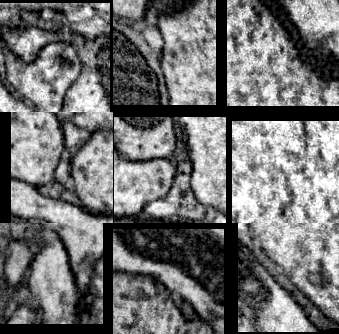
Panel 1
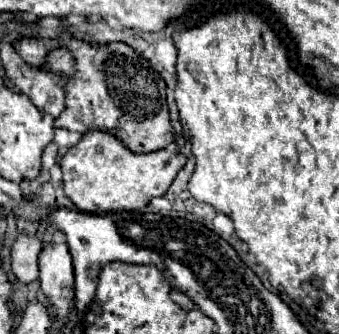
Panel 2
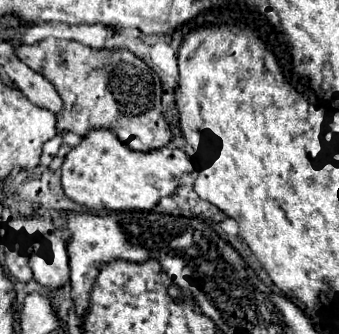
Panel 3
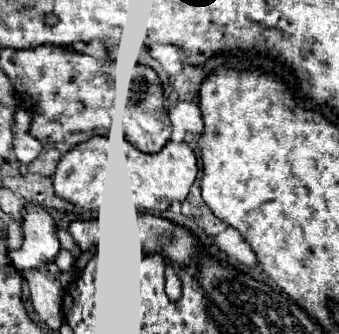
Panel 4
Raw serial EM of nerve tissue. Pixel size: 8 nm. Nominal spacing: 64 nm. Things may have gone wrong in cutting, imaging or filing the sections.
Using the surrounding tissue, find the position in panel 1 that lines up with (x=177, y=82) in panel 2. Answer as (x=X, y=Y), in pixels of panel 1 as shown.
(x=167, y=78)

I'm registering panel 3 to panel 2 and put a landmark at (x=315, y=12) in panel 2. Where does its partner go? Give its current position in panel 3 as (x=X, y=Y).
(x=319, y=14)

